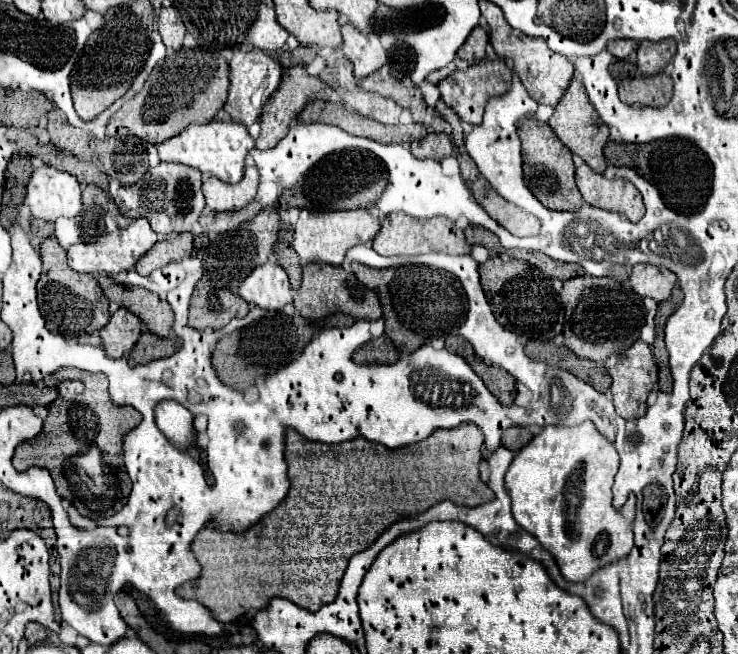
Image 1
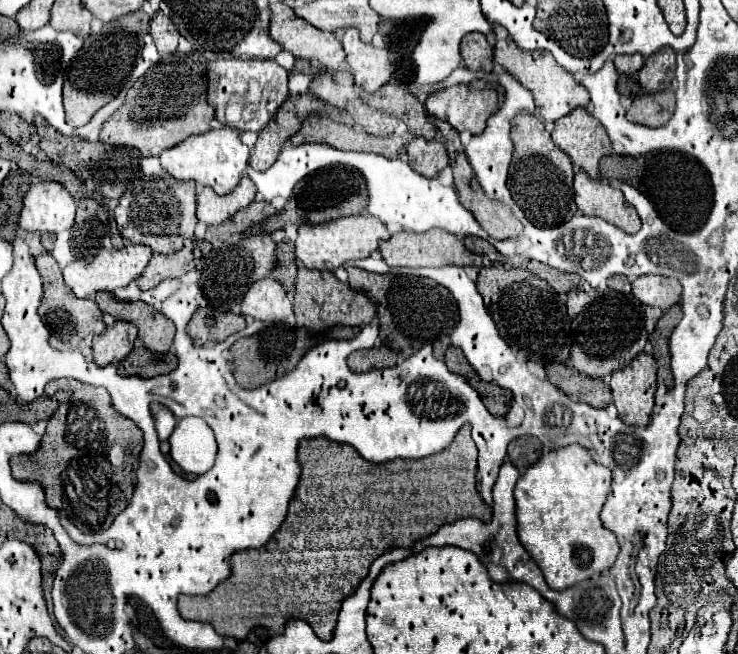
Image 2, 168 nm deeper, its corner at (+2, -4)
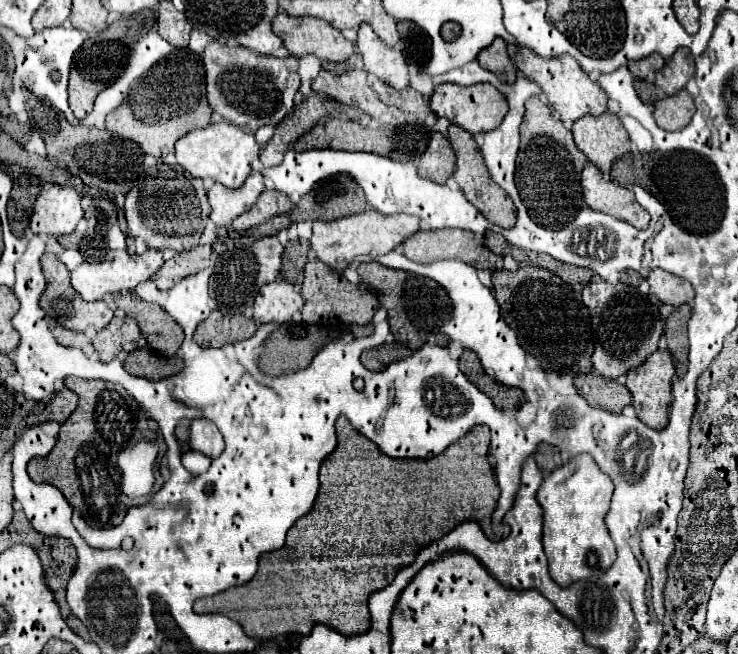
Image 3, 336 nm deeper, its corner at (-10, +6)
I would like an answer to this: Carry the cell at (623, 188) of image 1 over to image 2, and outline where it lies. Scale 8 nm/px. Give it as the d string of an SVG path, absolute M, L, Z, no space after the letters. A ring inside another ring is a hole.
M578 170L574 176L574 202L584 216L598 216L628 234L640 230L640 218L626 204L624 194L610 184L590 178L584 170Z

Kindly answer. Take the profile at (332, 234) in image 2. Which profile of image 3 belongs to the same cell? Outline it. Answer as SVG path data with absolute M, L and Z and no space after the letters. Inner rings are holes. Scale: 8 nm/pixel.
M366 210L366 212L354 214L354 216L344 216L344 218L332 220L332 222L314 220L314 234L310 238L310 246L316 252L318 260L322 260L330 268L342 272L360 254L372 254L372 256L388 254L398 244L402 244L402 240L406 236L420 230L418 222L420 220L416 216L408 216L408 214L384 216L374 210Z

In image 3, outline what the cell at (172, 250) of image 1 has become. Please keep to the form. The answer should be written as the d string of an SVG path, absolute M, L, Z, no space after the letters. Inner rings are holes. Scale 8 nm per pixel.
M198 246L194 250L176 254L172 260L166 260L164 266L160 268L160 272L156 272L156 276L152 276L152 282L160 288L160 290L168 290L174 286L174 282L182 280L188 274L198 272L202 266L206 266L210 248L208 246Z

